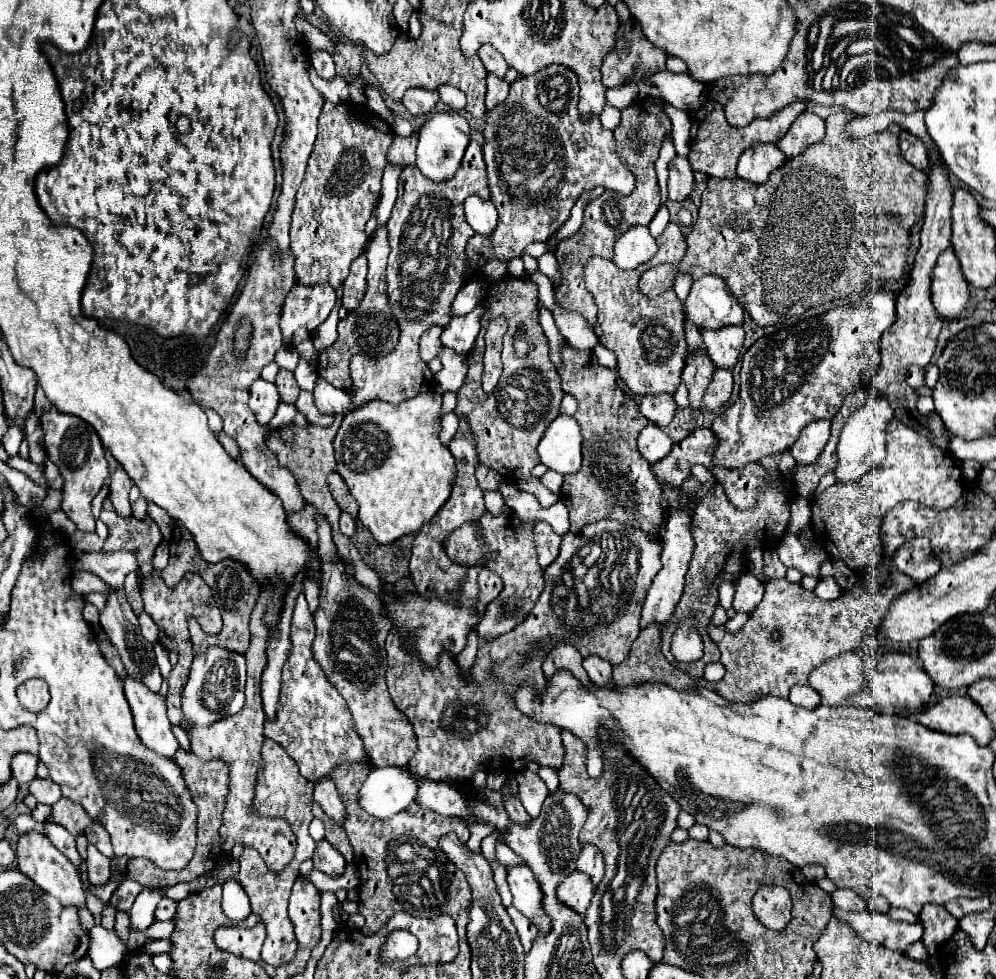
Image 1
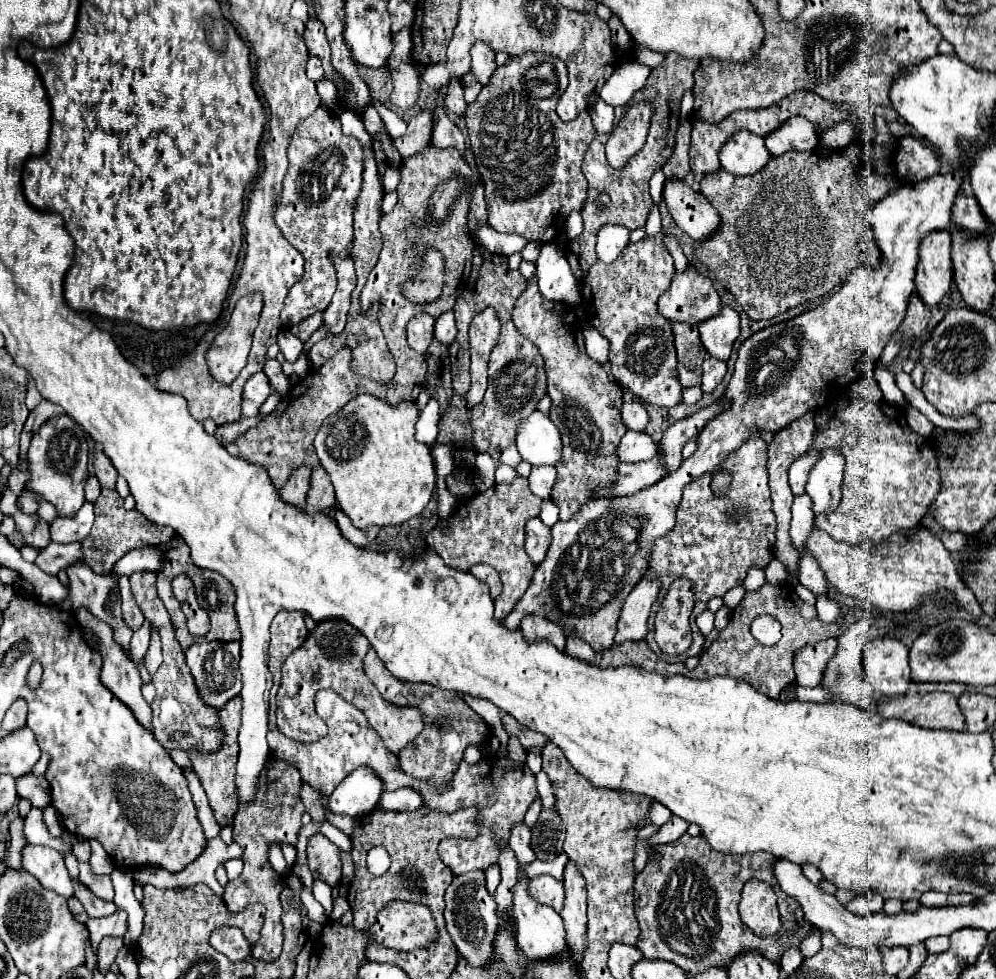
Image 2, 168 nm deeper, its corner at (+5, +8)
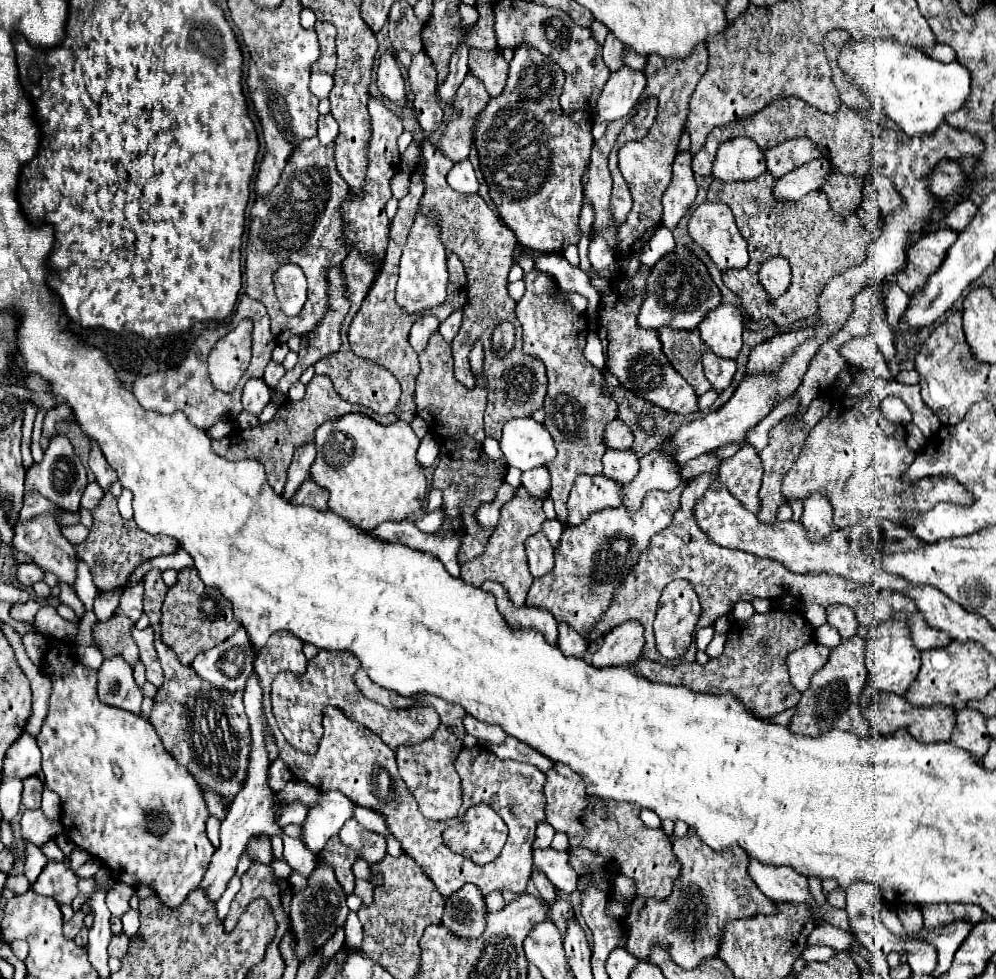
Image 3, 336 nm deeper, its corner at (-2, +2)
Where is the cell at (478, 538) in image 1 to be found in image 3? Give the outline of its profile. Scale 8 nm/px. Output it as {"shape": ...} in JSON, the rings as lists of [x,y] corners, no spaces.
{"shape":[[[519,487],[515,491],[515,497],[501,507],[499,523],[497,523],[483,555],[461,565],[461,579],[475,587],[481,587],[483,581],[497,581],[507,589],[515,607],[523,607],[529,587],[533,583],[533,577],[531,577],[529,565],[527,565],[527,557],[525,557],[525,539],[539,533],[543,521],[545,521],[545,513],[541,509],[541,499],[531,497],[523,487]]]}

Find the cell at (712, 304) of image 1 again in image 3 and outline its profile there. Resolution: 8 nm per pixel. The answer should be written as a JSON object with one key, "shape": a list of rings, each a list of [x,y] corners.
{"shape":[[[675,245],[671,253],[663,255],[653,265],[651,275],[647,277],[647,301],[643,301],[643,307],[639,307],[637,323],[643,329],[671,327],[687,331],[695,329],[703,321],[703,317],[719,303],[721,293],[701,259],[695,253],[691,253],[685,245]]]}

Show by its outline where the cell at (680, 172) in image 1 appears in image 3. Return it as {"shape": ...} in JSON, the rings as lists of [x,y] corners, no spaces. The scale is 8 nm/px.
{"shape":[[[701,203],[689,217],[689,235],[693,241],[707,251],[707,255],[713,259],[713,263],[721,269],[743,269],[749,263],[749,253],[747,253],[747,243],[743,241],[733,213],[725,203]]]}

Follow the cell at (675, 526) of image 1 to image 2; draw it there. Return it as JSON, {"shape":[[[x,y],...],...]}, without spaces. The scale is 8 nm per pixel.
{"shape":[[[642,579],[634,591],[624,601],[620,619],[618,619],[618,633],[616,633],[616,645],[624,641],[640,641],[648,633],[648,615],[658,599],[662,585],[660,579]]]}

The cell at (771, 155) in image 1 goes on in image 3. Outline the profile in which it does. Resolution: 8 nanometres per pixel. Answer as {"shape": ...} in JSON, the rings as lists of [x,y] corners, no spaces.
{"shape":[[[735,137],[723,141],[713,161],[713,177],[719,181],[751,181],[765,173],[765,155],[755,141]]]}

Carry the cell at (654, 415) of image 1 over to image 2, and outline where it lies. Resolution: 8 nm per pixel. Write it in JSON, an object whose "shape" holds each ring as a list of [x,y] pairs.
{"shape":[[[632,399],[632,401],[622,405],[622,419],[628,425],[628,429],[642,431],[642,429],[646,429],[650,417],[648,417],[648,411],[646,411],[644,403],[638,401],[638,399]]]}

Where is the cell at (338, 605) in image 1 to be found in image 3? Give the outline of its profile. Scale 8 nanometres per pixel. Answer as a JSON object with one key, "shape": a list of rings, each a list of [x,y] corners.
{"shape":[[[321,649],[313,659],[307,661],[307,671],[301,677],[295,677],[289,671],[281,671],[275,675],[271,683],[271,707],[275,721],[285,735],[287,743],[297,751],[315,753],[318,750],[320,734],[322,734],[323,707],[337,707],[351,721],[357,721],[361,727],[371,729],[387,743],[391,749],[397,749],[403,743],[421,743],[433,735],[439,727],[439,715],[429,705],[417,705],[411,709],[387,709],[365,695],[353,683],[353,675],[359,669],[359,661],[355,655],[347,651],[325,651]]]}

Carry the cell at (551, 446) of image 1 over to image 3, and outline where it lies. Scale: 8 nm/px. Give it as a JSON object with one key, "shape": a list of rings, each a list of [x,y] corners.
{"shape":[[[531,417],[511,419],[503,425],[499,449],[509,467],[529,471],[543,467],[555,457],[555,445],[547,429]]]}

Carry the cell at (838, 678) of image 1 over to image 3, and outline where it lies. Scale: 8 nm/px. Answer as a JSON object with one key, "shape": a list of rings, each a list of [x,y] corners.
{"shape":[[[811,641],[801,649],[791,651],[791,655],[787,655],[787,669],[789,669],[789,679],[791,685],[801,693],[809,687],[809,679],[811,675],[821,669],[827,659],[829,659],[831,649]]]}

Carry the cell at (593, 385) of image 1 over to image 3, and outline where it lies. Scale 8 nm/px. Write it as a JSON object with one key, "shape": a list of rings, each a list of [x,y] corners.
{"shape":[[[533,269],[531,273],[523,275],[525,281],[525,295],[517,301],[515,313],[523,327],[523,351],[527,355],[533,355],[545,363],[547,369],[547,397],[543,403],[545,409],[545,421],[543,427],[551,433],[557,455],[547,465],[551,473],[551,491],[549,497],[555,503],[557,519],[565,523],[567,519],[567,497],[569,489],[573,487],[573,481],[577,475],[601,475],[601,457],[607,451],[603,445],[603,431],[609,421],[617,417],[617,403],[611,399],[611,395],[601,395],[599,385],[603,383],[603,375],[597,367],[593,367],[583,357],[583,343],[587,337],[587,317],[575,309],[571,309],[569,303],[559,303],[559,299],[551,299],[551,287],[553,277]]]}

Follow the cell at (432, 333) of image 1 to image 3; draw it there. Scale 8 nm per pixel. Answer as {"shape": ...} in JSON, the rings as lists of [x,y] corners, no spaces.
{"shape":[[[421,315],[413,327],[411,327],[411,333],[409,333],[409,343],[411,347],[421,353],[431,337],[431,333],[435,333],[439,327],[439,319],[435,319],[435,315]]]}

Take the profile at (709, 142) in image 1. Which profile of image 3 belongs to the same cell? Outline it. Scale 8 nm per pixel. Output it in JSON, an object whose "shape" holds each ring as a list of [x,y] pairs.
{"shape":[[[779,97],[773,103],[769,103],[767,107],[763,107],[761,111],[753,113],[751,117],[745,119],[737,119],[729,125],[723,127],[715,127],[703,149],[695,155],[693,159],[693,171],[699,175],[711,175],[711,167],[713,167],[713,159],[715,159],[715,151],[717,147],[733,137],[749,137],[753,139],[763,151],[775,147],[777,143],[789,141],[789,139],[797,139],[797,137],[807,137],[811,139],[819,151],[833,163],[833,167],[845,175],[859,175],[863,177],[865,171],[869,169],[869,161],[871,161],[871,141],[875,137],[875,125],[867,119],[867,115],[863,111],[855,111],[847,105],[841,105],[837,113],[821,113],[819,109],[811,107],[809,103],[805,103],[799,97]]]}

